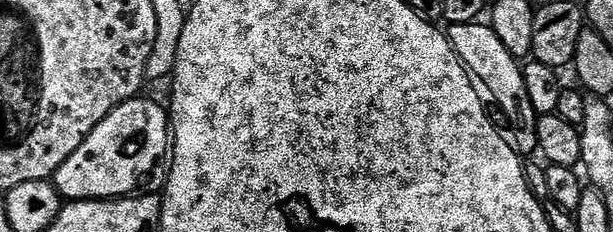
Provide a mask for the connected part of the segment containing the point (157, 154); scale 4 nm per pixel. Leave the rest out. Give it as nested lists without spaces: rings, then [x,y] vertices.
[[[144,97],[128,99],[114,107],[95,128],[87,134],[83,144],[70,155],[53,176],[54,188],[64,200],[118,199],[131,197],[140,190],[143,178],[169,155],[169,115]]]

